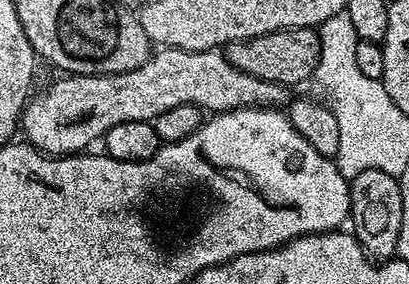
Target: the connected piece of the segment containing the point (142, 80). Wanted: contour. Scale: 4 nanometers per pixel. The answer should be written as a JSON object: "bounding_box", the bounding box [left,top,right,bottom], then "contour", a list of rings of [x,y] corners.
{"bounding_box":[20,47,283,157],"contour":[[[175,47],[158,49],[150,56],[150,60],[140,69],[125,71],[119,75],[71,75],[58,77],[51,85],[50,91],[42,95],[42,99],[31,98],[27,102],[20,120],[20,131],[25,142],[39,149],[50,157],[65,157],[85,152],[89,143],[103,138],[112,125],[120,125],[124,121],[153,121],[160,113],[168,109],[176,109],[181,103],[193,103],[199,109],[217,113],[234,111],[237,107],[272,107],[277,108],[282,99],[283,84],[269,83],[260,77],[252,77],[236,65],[226,60],[221,50],[212,51],[181,51]]]}

